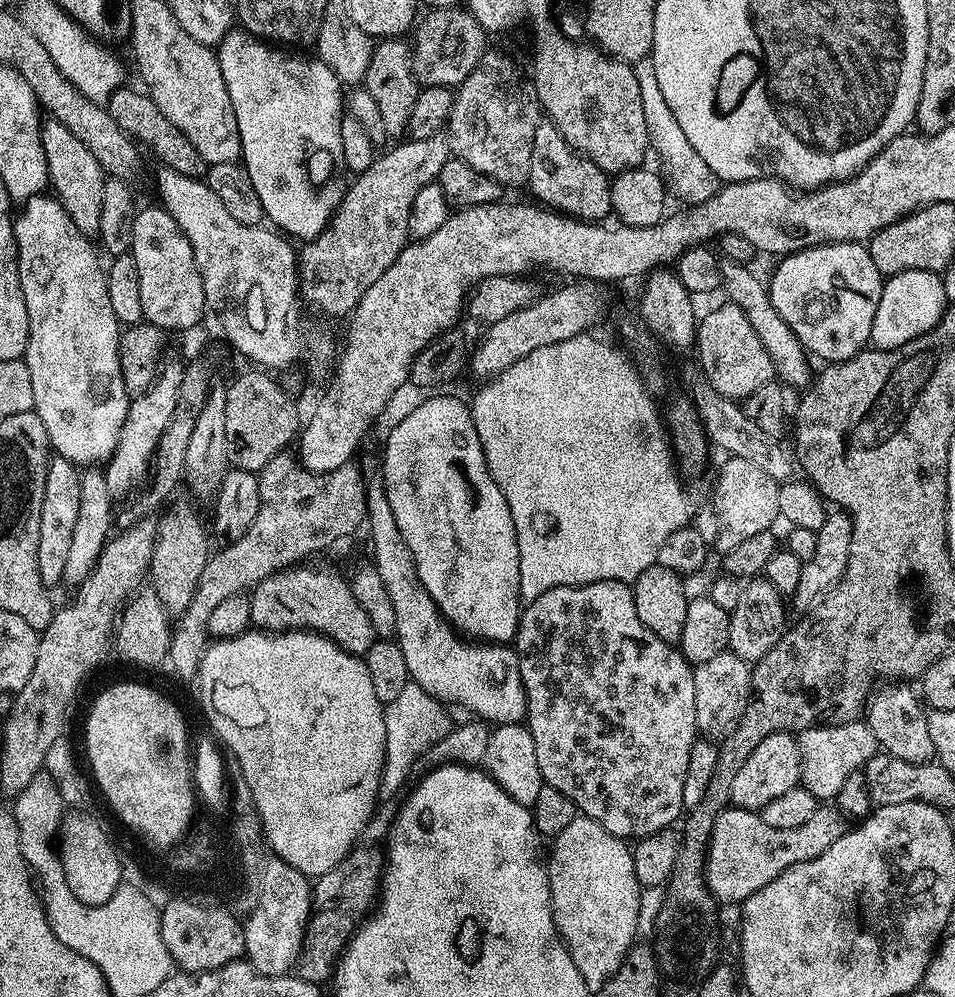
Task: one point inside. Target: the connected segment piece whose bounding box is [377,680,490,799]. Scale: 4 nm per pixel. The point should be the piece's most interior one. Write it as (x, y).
(414, 720)

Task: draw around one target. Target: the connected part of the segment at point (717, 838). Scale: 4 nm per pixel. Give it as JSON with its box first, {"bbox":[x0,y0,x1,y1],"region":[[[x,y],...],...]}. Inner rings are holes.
{"bbox":[704,806,846,905],"region":[[[729,806],[716,815],[708,839],[704,883],[721,905],[739,905],[790,866],[818,858],[818,854],[822,854],[822,850],[826,850],[826,846],[834,843],[845,831],[846,817],[835,806],[818,806],[806,822],[793,828],[766,826],[755,811]]]}

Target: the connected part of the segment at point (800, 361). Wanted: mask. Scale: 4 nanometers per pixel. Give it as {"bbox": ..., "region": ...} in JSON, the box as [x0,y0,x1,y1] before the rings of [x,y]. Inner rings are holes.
{"bbox":[719,257,810,387],"region":[[[721,257],[719,262],[721,287],[726,290],[727,299],[739,306],[754,327],[754,332],[762,340],[766,352],[770,354],[772,365],[775,366],[776,376],[789,387],[805,387],[810,380],[810,368],[808,366],[808,354],[801,341],[797,338],[786,322],[773,308],[769,300],[767,285],[760,280],[747,265],[734,262],[733,259]]]}

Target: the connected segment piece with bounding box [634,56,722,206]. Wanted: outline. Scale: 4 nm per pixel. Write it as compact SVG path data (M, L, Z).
M650 56L635 61L634 70L638 78L638 86L641 87L641 99L643 113L646 117L646 130L649 147L658 150L668 172L668 182L676 190L677 194L687 205L701 204L712 197L722 187L721 177L718 177L703 161L694 146L691 146L686 138L673 112L659 89L658 78L654 75L654 62Z

